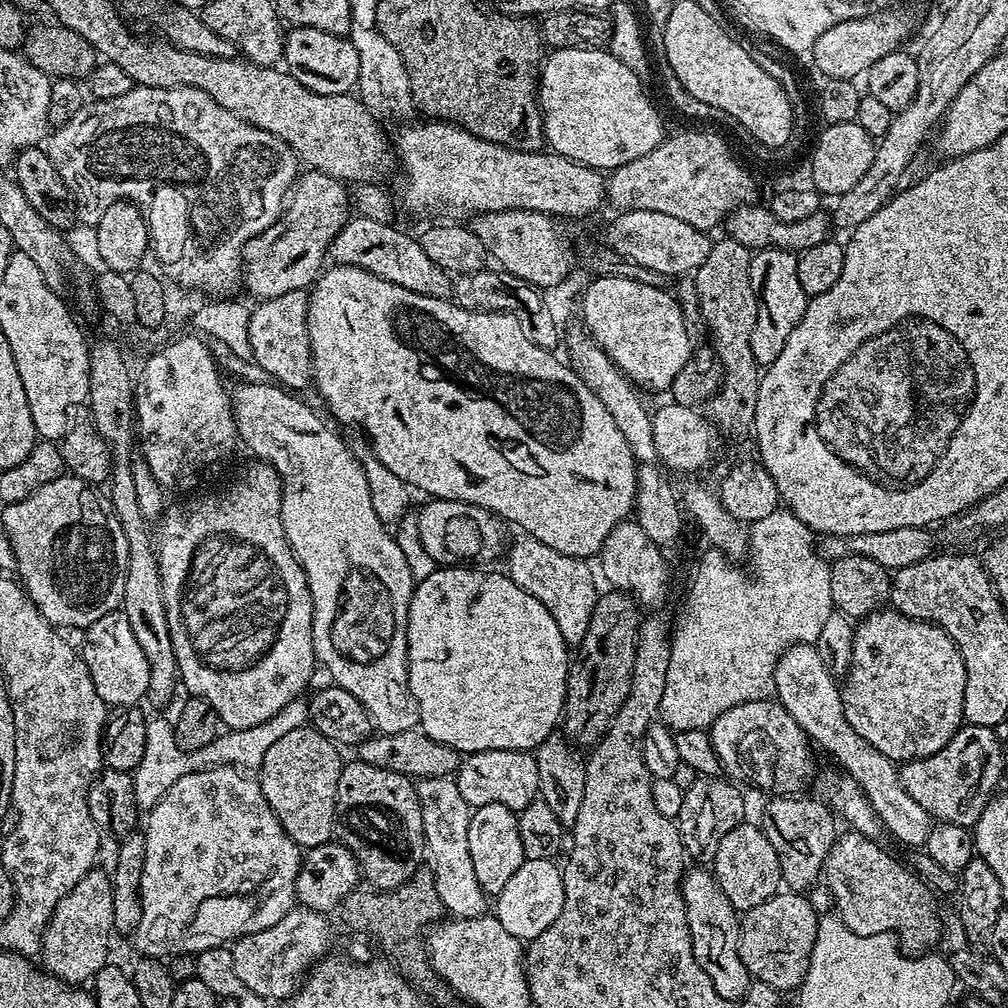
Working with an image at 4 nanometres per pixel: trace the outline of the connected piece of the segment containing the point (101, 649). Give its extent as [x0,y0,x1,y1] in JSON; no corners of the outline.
[80,610,149,708]

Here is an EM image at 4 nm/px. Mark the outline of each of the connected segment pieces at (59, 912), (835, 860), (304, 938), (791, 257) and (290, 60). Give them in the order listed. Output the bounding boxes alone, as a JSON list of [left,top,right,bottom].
[[42,866,114,986],[822,830,942,954],[231,906,332,1002],[750,248,810,366],[282,27,358,96]]

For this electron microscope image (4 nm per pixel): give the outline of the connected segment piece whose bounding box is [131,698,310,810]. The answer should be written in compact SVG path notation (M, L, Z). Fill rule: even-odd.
M304 698L291 700L290 702L286 702L286 706L282 706L282 710L278 710L278 714L274 714L274 718L266 718L266 722L258 722L258 726L221 731L216 740L210 742L210 746L202 746L202 750L187 752L176 744L176 729L171 719L149 719L146 726L146 750L142 754L142 762L138 762L135 772L131 773L138 809L150 810L162 799L164 792L170 790L170 786L174 786L174 782L178 782L178 778L182 778L186 774L197 772L203 768L235 766L241 770L259 770L262 766L262 758L266 758L266 751L270 750L270 747L274 746L283 735L290 734L292 730L305 727L309 723L309 720L308 700Z

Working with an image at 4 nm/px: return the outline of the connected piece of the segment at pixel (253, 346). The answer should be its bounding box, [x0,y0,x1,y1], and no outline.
[250,289,312,392]

